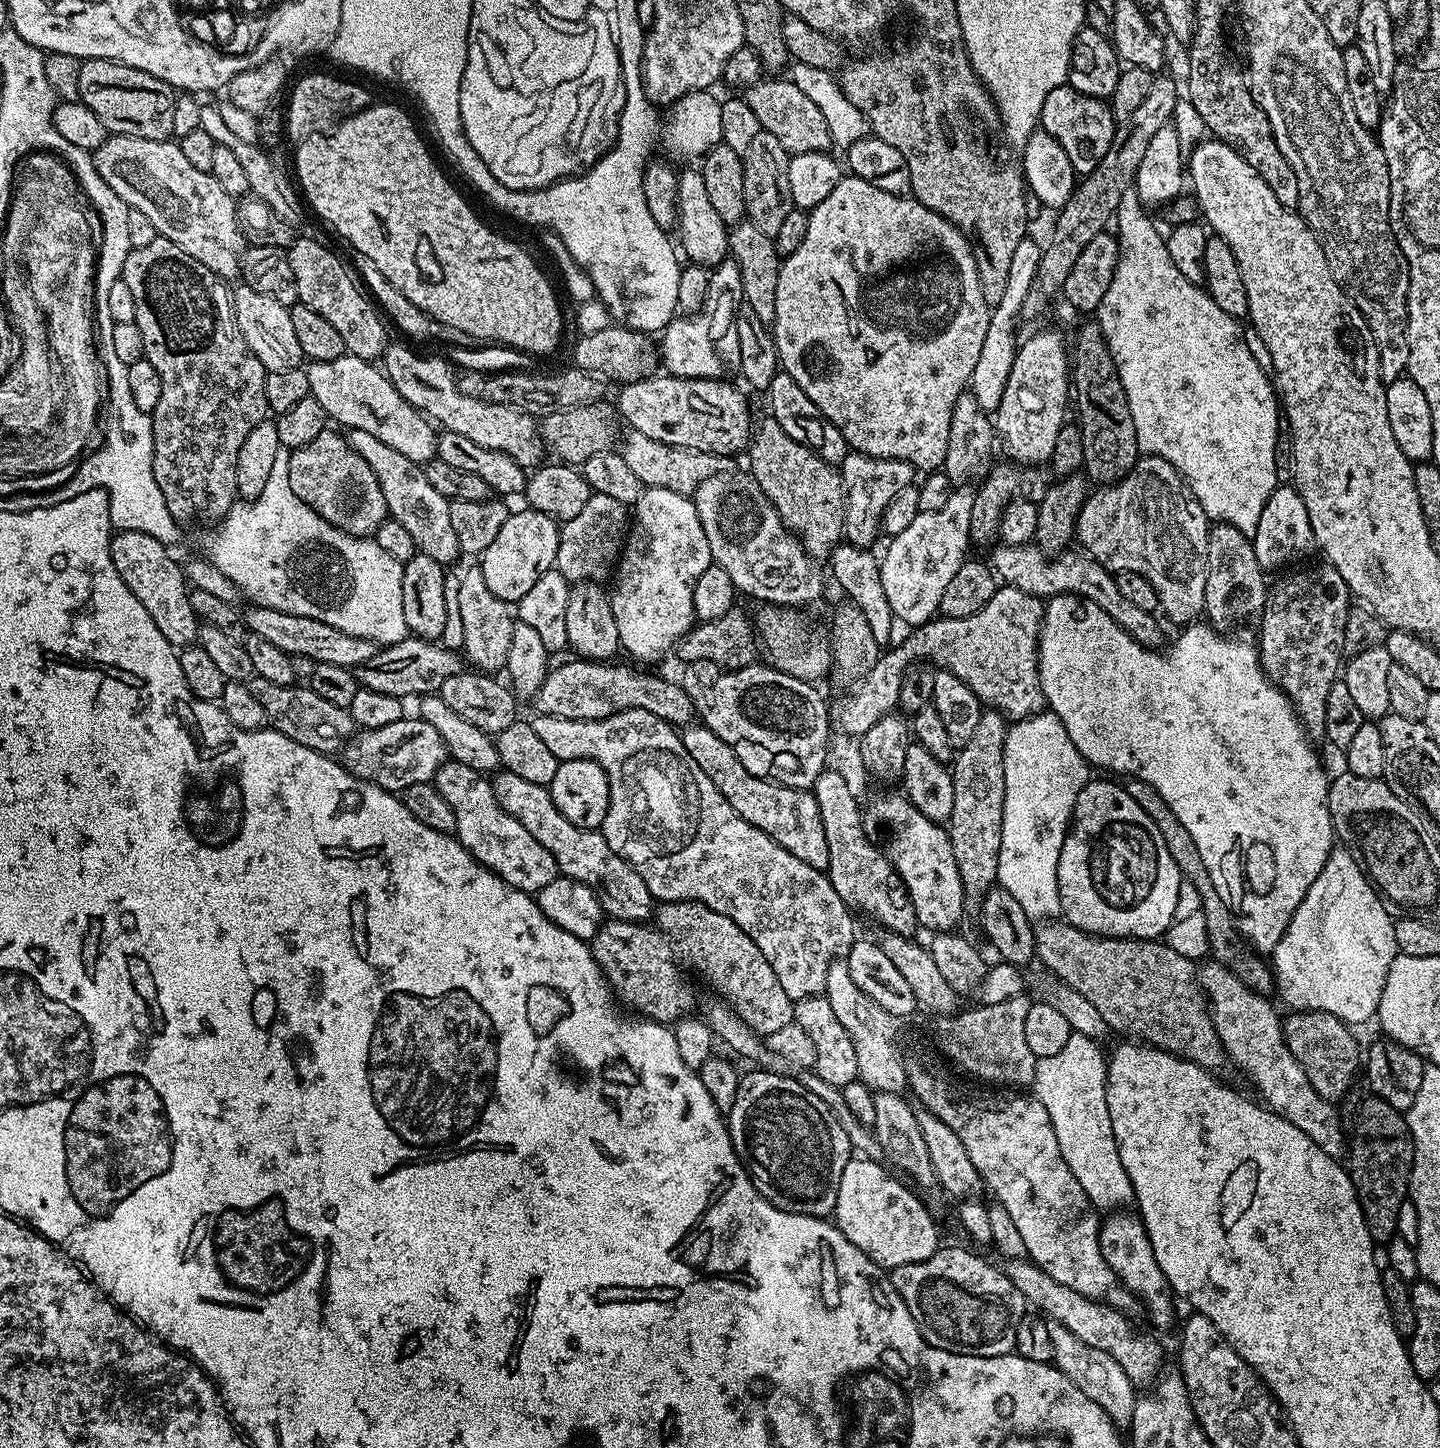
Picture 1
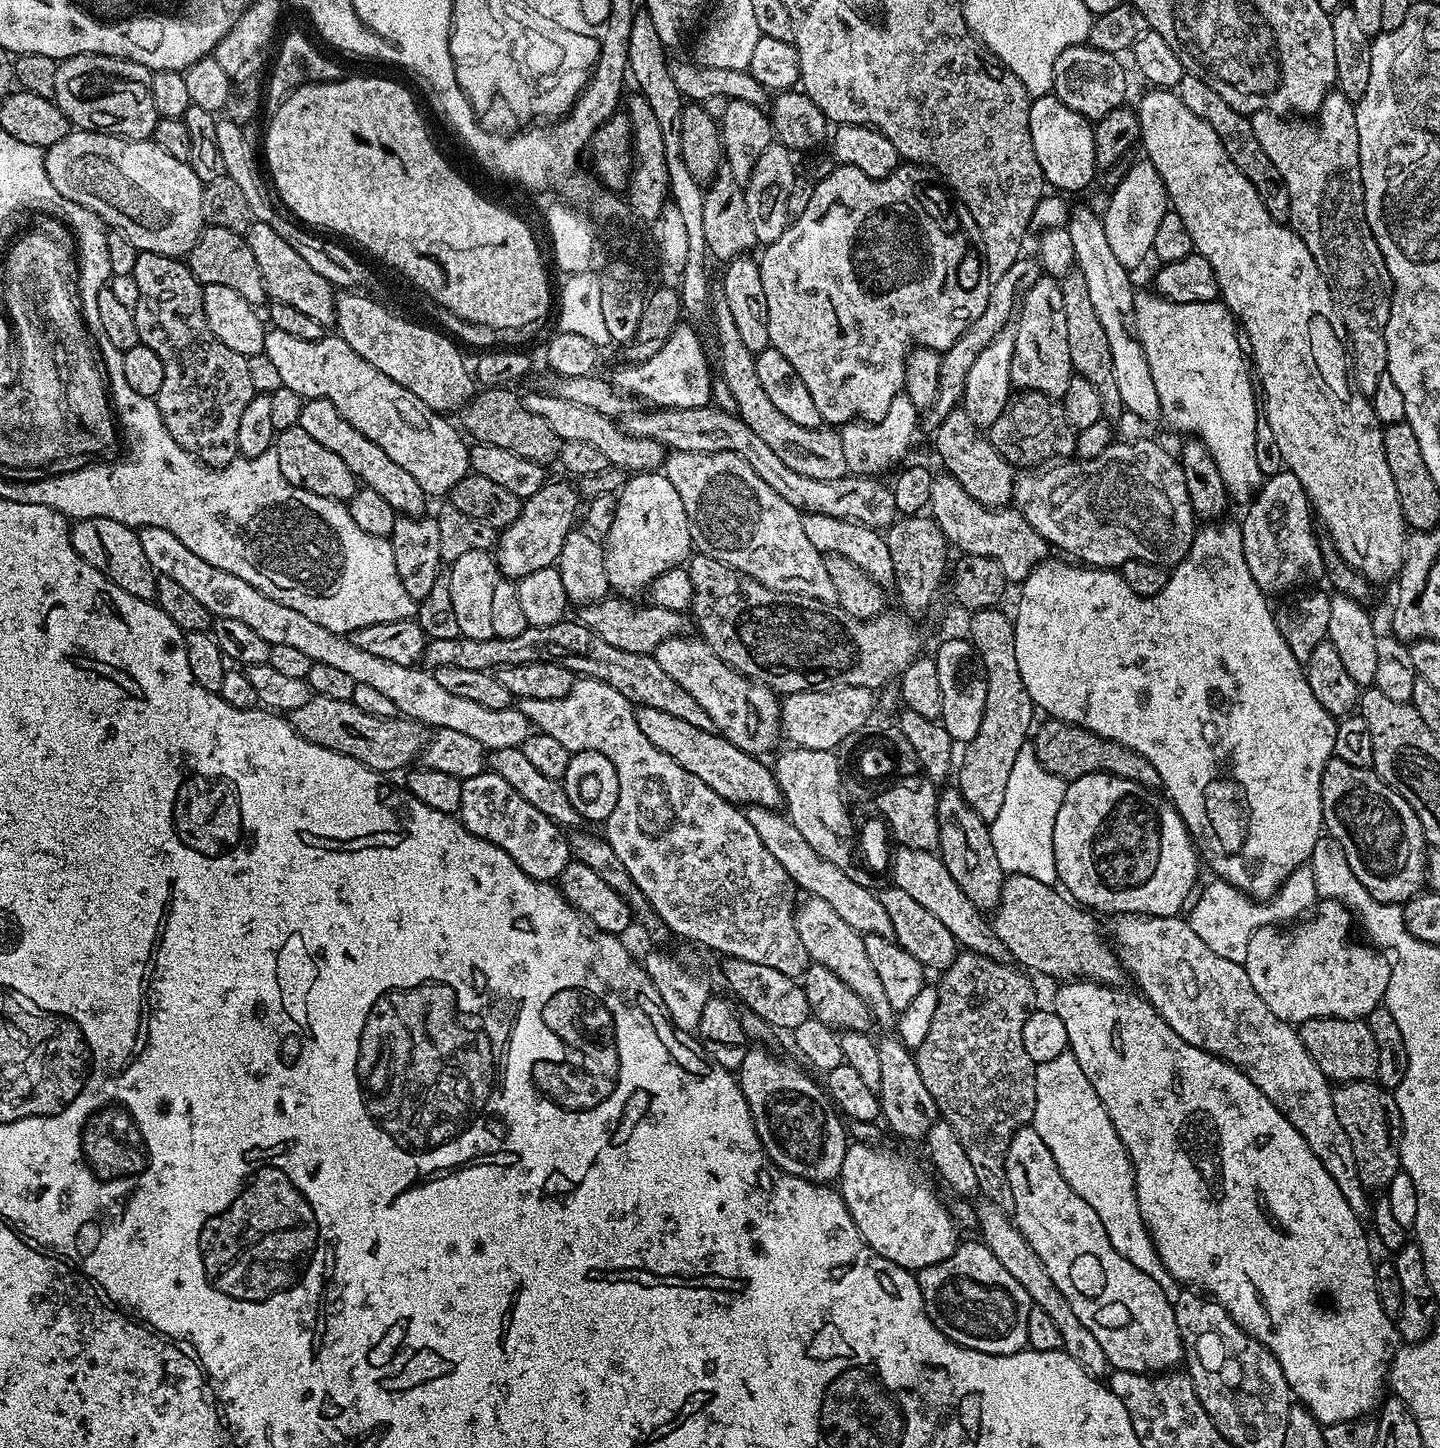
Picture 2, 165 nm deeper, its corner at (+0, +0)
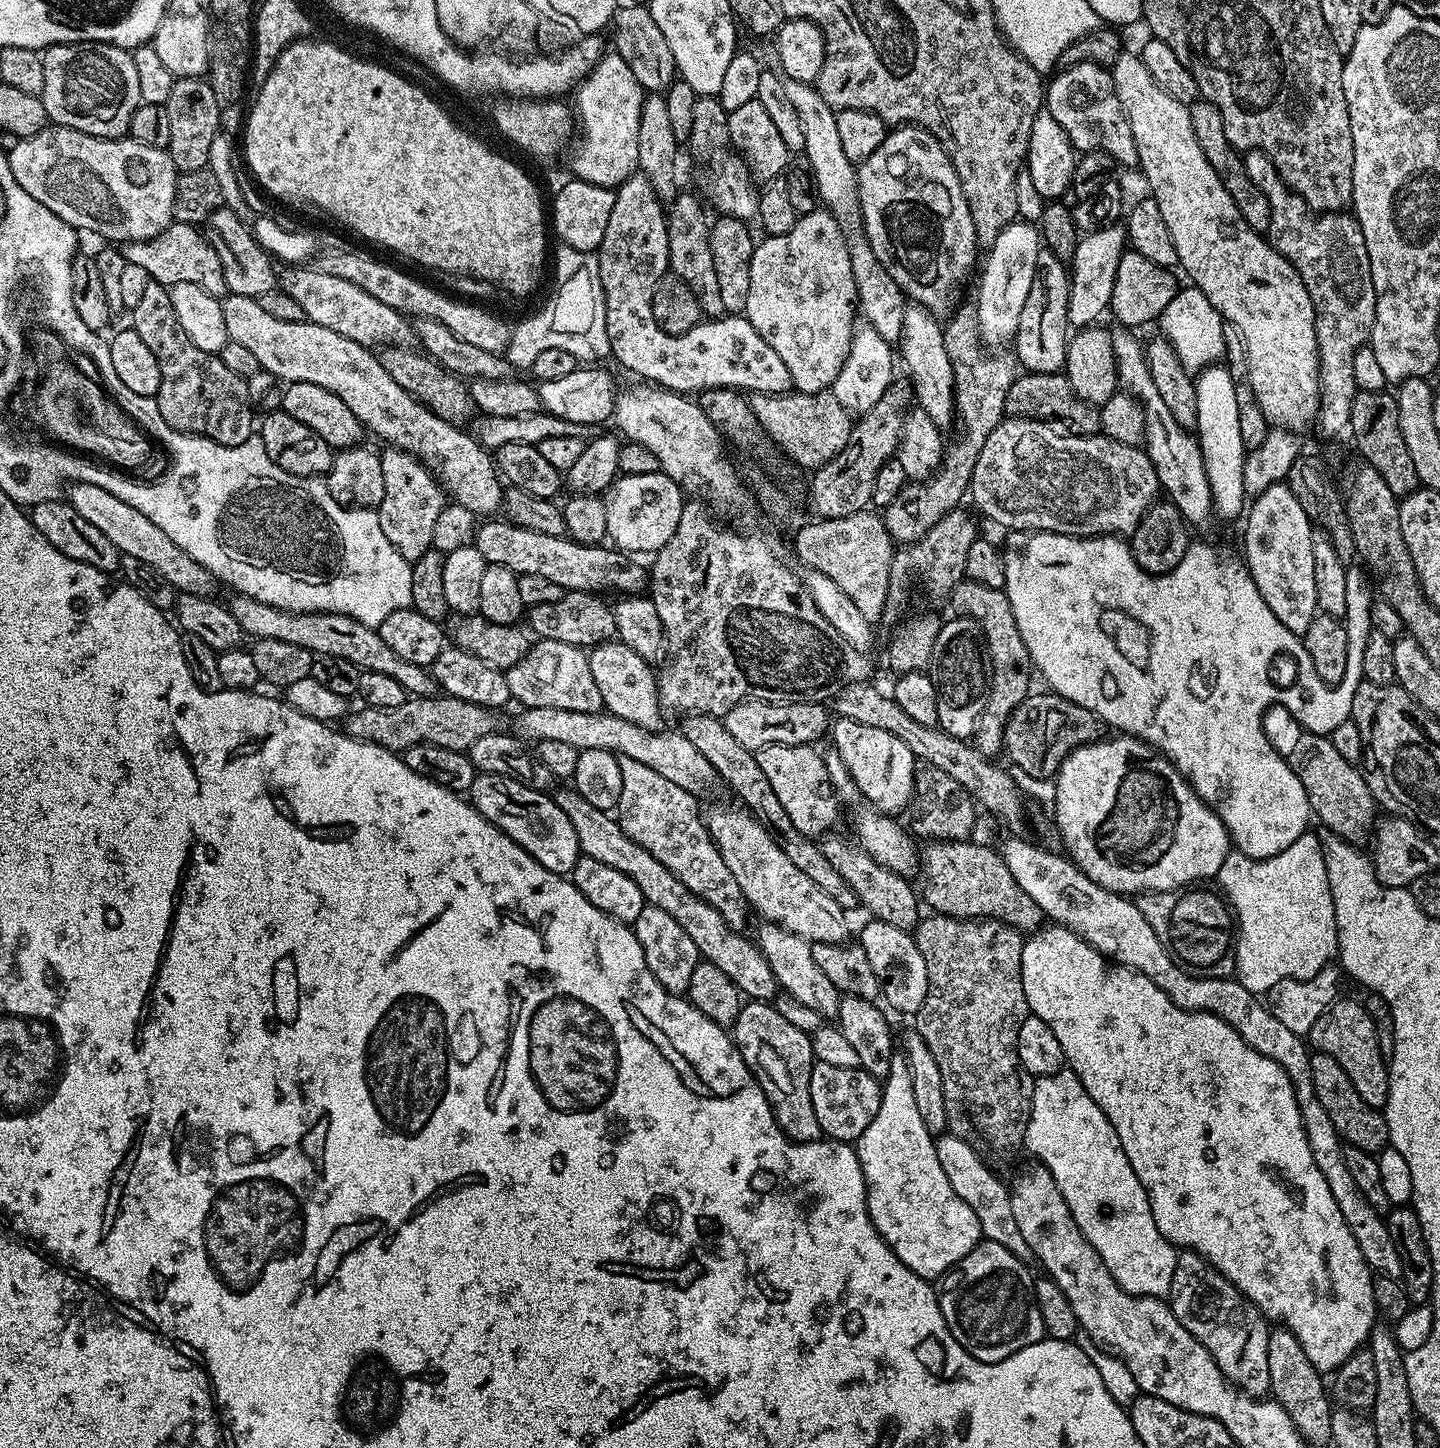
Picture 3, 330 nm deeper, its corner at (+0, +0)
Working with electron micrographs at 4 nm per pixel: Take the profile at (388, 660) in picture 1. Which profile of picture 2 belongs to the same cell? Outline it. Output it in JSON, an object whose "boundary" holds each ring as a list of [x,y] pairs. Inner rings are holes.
{"boundary":[[[565,618],[554,622],[554,626],[538,626],[522,630],[515,638],[442,638],[429,640],[424,648],[423,663],[435,670],[442,666],[459,666],[462,670],[482,670],[492,672],[498,668],[522,666],[530,662],[550,662],[563,668],[569,668],[577,677],[590,680],[601,680],[606,686],[614,686],[618,694],[631,700],[633,705],[654,710],[666,710],[666,714],[674,714],[674,718],[682,718],[689,726],[698,726],[698,730],[715,732],[716,727],[702,710],[700,703],[690,695],[690,690],[682,690],[662,666],[658,666],[655,655],[630,654],[630,650],[618,650],[618,646],[610,646],[594,630],[590,630],[579,619]]]}

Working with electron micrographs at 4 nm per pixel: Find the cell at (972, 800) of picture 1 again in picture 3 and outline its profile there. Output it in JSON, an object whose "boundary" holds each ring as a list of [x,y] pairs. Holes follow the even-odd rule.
{"boundary":[[[965,578],[954,586],[950,603],[955,615],[969,616],[978,622],[984,635],[990,669],[990,690],[986,706],[976,723],[974,743],[983,756],[996,758],[996,755],[1001,755],[1004,746],[1004,727],[1010,714],[1033,691],[1032,659],[1026,650],[1026,642],[1022,642],[1022,634],[1018,634],[1018,622],[1014,618],[1014,610],[1010,610],[1010,598],[1003,588],[982,586],[980,582]]]}

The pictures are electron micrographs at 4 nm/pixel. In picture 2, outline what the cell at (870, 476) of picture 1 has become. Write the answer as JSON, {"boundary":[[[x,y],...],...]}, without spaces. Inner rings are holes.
{"boundary":[[[901,394],[894,397],[890,402],[890,410],[886,410],[880,420],[873,422],[857,418],[839,425],[838,431],[849,473],[876,478],[881,475],[879,472],[886,471],[891,464],[899,465],[899,460],[907,454],[916,434],[916,416],[918,417],[918,409],[913,398]]]}

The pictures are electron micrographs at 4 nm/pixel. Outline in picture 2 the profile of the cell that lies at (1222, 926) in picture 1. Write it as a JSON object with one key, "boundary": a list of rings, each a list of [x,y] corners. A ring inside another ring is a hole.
{"boundary":[[[1045,719],[1045,724],[1034,732],[1036,757],[1042,766],[1065,782],[1082,778],[1095,772],[1109,772],[1112,776],[1126,778],[1130,782],[1138,782],[1138,786],[1153,790],[1163,789],[1162,778],[1158,778],[1158,770],[1154,770],[1151,762],[1146,762],[1138,750],[1130,750],[1130,746],[1122,746],[1122,742],[1114,742],[1110,738],[1102,738],[1090,730],[1080,728],[1076,724],[1067,724],[1065,720]]]}

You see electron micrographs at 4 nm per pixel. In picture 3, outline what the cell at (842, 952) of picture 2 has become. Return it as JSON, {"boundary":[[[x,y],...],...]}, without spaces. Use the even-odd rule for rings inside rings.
{"boundary":[[[716,808],[712,813],[707,813],[706,823],[745,901],[755,911],[757,908],[767,923],[781,925],[811,944],[843,943],[848,938],[845,909],[838,906],[826,890],[810,882],[810,878],[806,878],[806,874],[802,874],[790,858],[786,858],[767,828],[758,823],[751,812],[736,808]]]}

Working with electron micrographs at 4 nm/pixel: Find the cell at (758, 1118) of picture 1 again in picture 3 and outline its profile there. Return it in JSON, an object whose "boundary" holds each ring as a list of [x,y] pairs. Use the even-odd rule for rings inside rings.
{"boundary":[[[768,1002],[745,1003],[730,1032],[734,1037],[736,1047],[740,1049],[746,1066],[754,1074],[758,1086],[762,1086],[772,1107],[772,1112],[776,1115],[776,1125],[784,1131],[784,1135],[789,1140],[797,1140],[800,1144],[821,1139],[818,1114],[814,1114],[814,1102],[810,1102],[810,1074],[814,1063],[811,1035],[798,1030],[798,1026],[794,1026],[794,1022],[786,1022],[786,1018],[782,1018],[779,1010]]]}

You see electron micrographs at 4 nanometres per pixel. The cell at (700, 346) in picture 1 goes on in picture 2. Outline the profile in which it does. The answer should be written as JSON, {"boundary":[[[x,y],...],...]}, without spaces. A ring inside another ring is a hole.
{"boundary":[[[681,323],[666,338],[666,346],[654,354],[646,362],[637,364],[625,363],[610,376],[619,391],[635,398],[645,400],[645,405],[656,408],[707,408],[712,400],[712,386],[714,383],[714,368],[708,365],[710,352],[704,349],[697,329],[691,323]],[[713,376],[713,377],[712,377]],[[637,396],[637,397],[636,397]]]}

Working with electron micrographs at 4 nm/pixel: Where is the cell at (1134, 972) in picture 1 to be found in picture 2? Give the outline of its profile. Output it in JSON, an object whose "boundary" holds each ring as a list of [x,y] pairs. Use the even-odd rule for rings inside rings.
{"boundary":[[[1011,874],[1004,881],[1002,898],[990,923],[1009,957],[1029,973],[1041,972],[1053,976],[1056,982],[1094,980],[1097,984],[1123,985],[1124,965],[1115,947],[1104,941],[1095,919],[1091,911],[1073,902],[1059,887],[1026,874]]]}

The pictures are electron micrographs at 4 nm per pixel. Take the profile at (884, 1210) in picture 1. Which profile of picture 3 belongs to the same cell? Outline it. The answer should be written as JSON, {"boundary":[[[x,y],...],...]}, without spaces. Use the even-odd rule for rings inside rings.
{"boundary":[[[893,1051],[890,1070],[882,1080],[878,1114],[874,1114],[874,1122],[870,1122],[866,1130],[862,1130],[854,1147],[862,1166],[870,1218],[878,1234],[892,1247],[892,1253],[911,1272],[925,1278],[939,1278],[959,1260],[966,1258],[966,1254],[970,1254],[970,1250],[974,1250],[974,1246],[980,1243],[982,1237],[978,1218],[974,1218],[974,1210],[970,1210],[970,1206],[966,1206],[966,1202],[962,1202],[962,1198],[954,1194],[954,1186],[950,1186],[946,1170],[942,1170],[942,1162],[938,1162],[933,1133],[926,1130],[926,1122],[922,1122],[922,1117],[918,1114],[910,1066],[903,1051]]]}

